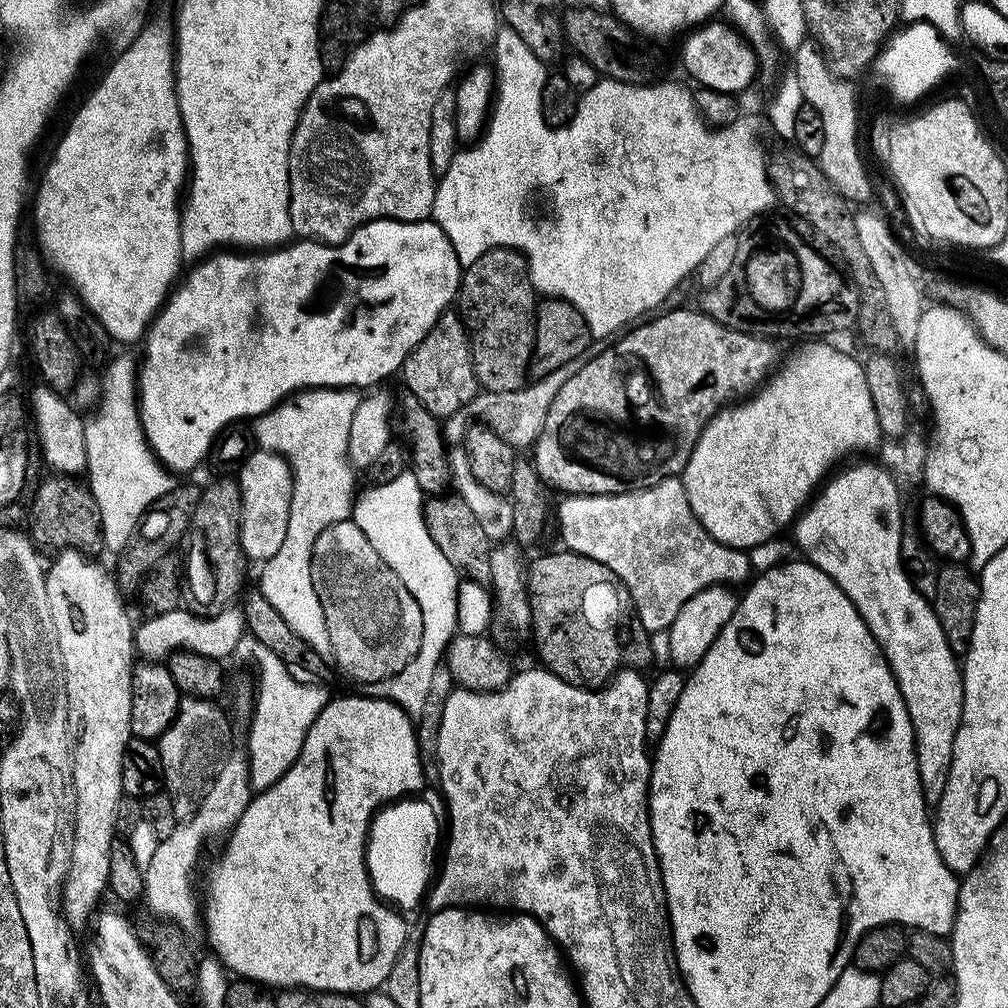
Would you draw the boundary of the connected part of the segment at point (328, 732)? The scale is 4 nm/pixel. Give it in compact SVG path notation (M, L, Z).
M359 694L359 696L340 696L340 697L338 697L338 698L337 698L337 700L336 700L336 697L335 697L335 698L332 698L332 699L329 699L329 702L328 702L328 704L327 704L327 706L325 706L325 707L324 707L324 709L322 709L322 711L320 711L320 713L319 713L319 714L318 714L318 718L314 718L314 722L313 722L313 723L312 723L312 725L311 725L311 726L310 726L310 730L309 730L309 731L308 731L308 733L307 733L307 734L306 734L306 738L305 738L305 739L304 739L304 745L303 745L303 746L302 746L302 750L301 750L301 751L300 751L300 753L299 753L299 754L298 754L298 758L297 758L297 759L296 759L296 760L295 760L295 762L293 762L293 764L292 764L292 765L291 765L291 766L290 766L290 770L286 770L286 774L282 774L282 778L278 778L278 782L277 782L277 783L276 783L276 784L275 784L275 785L274 785L274 786L270 786L270 787L269 787L269 788L266 788L266 789L263 789L263 790L262 790L262 791L259 791L259 792L258 792L258 793L257 793L257 794L256 794L256 795L253 795L253 797L252 797L252 801L250 801L250 802L249 802L249 804L248 804L248 805L247 805L247 806L246 806L246 810L245 810L245 811L244 811L244 813L243 813L243 814L242 814L242 818L238 818L238 822L237 822L237 823L236 823L236 824L235 824L235 825L234 825L234 827L232 827L232 830L231 830L231 833L230 833L230 835L229 835L229 836L228 836L228 837L227 837L227 840L226 840L226 843L228 843L228 845L226 845L226 846L225 846L225 848L224 848L224 853L222 853L222 854L221 854L221 856L220 856L220 861L218 861L218 862L217 862L217 864L216 864L216 873L214 873L214 874L213 874L213 876L212 876L212 885L210 885L210 886L209 886L209 888L208 888L208 900L207 900L207 896L206 896L206 903L205 903L205 904L204 904L204 905L203 905L203 908L202 908L202 924L203 924L203 927L204 927L204 928L205 928L205 929L206 929L206 928L207 928L207 927L208 927L208 944L209 944L209 946L210 946L210 947L212 947L212 948L213 948L213 950L214 950L214 951L216 951L216 952L213 952L213 953L214 953L214 956L215 956L215 959L217 959L217 960L219 960L219 961L220 961L220 963L221 963L221 964L223 964L223 965L224 965L224 967L225 967L225 968L227 968L227 969L228 969L228 971L229 971L229 973L232 973L232 974L235 974L235 975L236 975L236 976L237 976L237 977L240 977L240 978L243 978L243 979L245 979L245 980L250 980L250 981L253 981L253 982L255 982L255 983L257 983L257 984L259 984L259 985L261 985L261 986L269 986L269 985L268 985L268 984L273 984L273 986L274 986L274 987L276 987L276 990L287 990L287 989L290 989L290 988L306 988L306 989L309 989L309 990L311 990L311 991L313 991L313 992L338 992L338 993L341 993L341 994L367 994L367 993L369 993L369 992L371 992L371 991L373 991L373 990L376 990L376 989L379 989L379 988L380 988L380 987L381 987L381 985L383 985L383 984L384 984L384 983L385 983L385 980L386 980L386 978L387 978L387 975L388 975L388 974L390 974L390 968L391 968L391 967L392 967L392 966L394 966L394 962L395 962L395 959L396 959L396 958L398 958L398 954L399 954L399 951L400 951L400 950L402 950L402 946L403 946L403 942L404 942L404 939L405 939L405 938L406 938L406 936L407 936L407 934L408 934L408 929L409 929L409 925L408 925L408 924L407 924L407 923L406 923L406 921L405 921L405 922L404 922L404 920L403 920L403 918L402 918L402 917L400 917L400 916L399 916L399 914L398 914L398 913L396 913L396 912L395 912L395 910L394 910L394 909L392 909L392 908L387 908L387 906L386 906L386 905L384 905L384 904L383 904L383 902L382 902L382 901L380 901L380 900L379 900L379 898L378 898L378 897L376 897L376 892L375 892L375 890L374 890L374 889L375 889L375 887L374 887L374 880L364 880L364 872L365 872L365 871L366 871L366 870L365 870L365 868L364 868L364 867L363 867L363 866L362 866L362 865L361 865L361 864L360 864L360 840L364 840L364 820L368 820L368 812L372 812L372 808L373 808L373 806L375 806L375 804L380 804L380 800L393 800L393 799L394 799L394 798L398 798L398 797L399 797L399 796L404 796L404 795L405 795L405 794L416 794L416 793L419 793L419 792L416 792L416 791L418 791L418 790L419 790L419 788L420 788L420 787L422 787L422 786L423 786L423 787L425 787L425 784L426 784L426 781L425 781L425 778L424 778L424 771L423 771L423 770L422 770L422 766L421 766L421 765L420 765L420 751L419 751L419 750L418 750L418 742L417 742L417 741L416 741L416 724L415 724L415 723L414 723L414 720L413 720L413 718L412 718L412 717L410 717L410 716L408 716L408 714L407 714L407 712L406 712L406 710L404 710L404 709L403 709L403 708L402 708L402 706L400 706L400 705L398 705L398 704L396 704L396 703L395 703L395 702L393 702L393 701L390 701L390 700L388 700L388 699L384 699L384 698L382 698L382 697L372 697L372 696L367 696L367 695L365 695L365 694Z

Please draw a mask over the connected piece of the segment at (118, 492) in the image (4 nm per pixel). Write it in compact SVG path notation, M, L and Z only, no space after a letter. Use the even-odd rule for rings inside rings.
M118 357L103 377L95 420L85 423L86 478L102 515L105 549L115 554L123 553L145 513L174 487L173 475L153 454L141 428L137 379L135 358Z

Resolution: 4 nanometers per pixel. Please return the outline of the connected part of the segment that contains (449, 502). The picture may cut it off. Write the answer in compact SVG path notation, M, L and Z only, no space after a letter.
M457 494L434 496L423 501L423 514L426 530L434 540L438 549L446 556L465 580L487 585L492 579L490 574L490 558L494 547L488 539L486 530L478 526L478 518L474 518L474 510L466 506L466 502Z

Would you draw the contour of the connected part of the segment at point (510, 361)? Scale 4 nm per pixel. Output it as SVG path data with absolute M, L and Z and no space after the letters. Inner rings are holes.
M491 248L463 269L458 293L458 315L468 329L476 383L483 391L501 392L524 387L530 376L532 351L536 341L538 293L532 285L528 259L516 248ZM488 298L488 314L504 314L504 324L512 326L471 326L472 300Z

